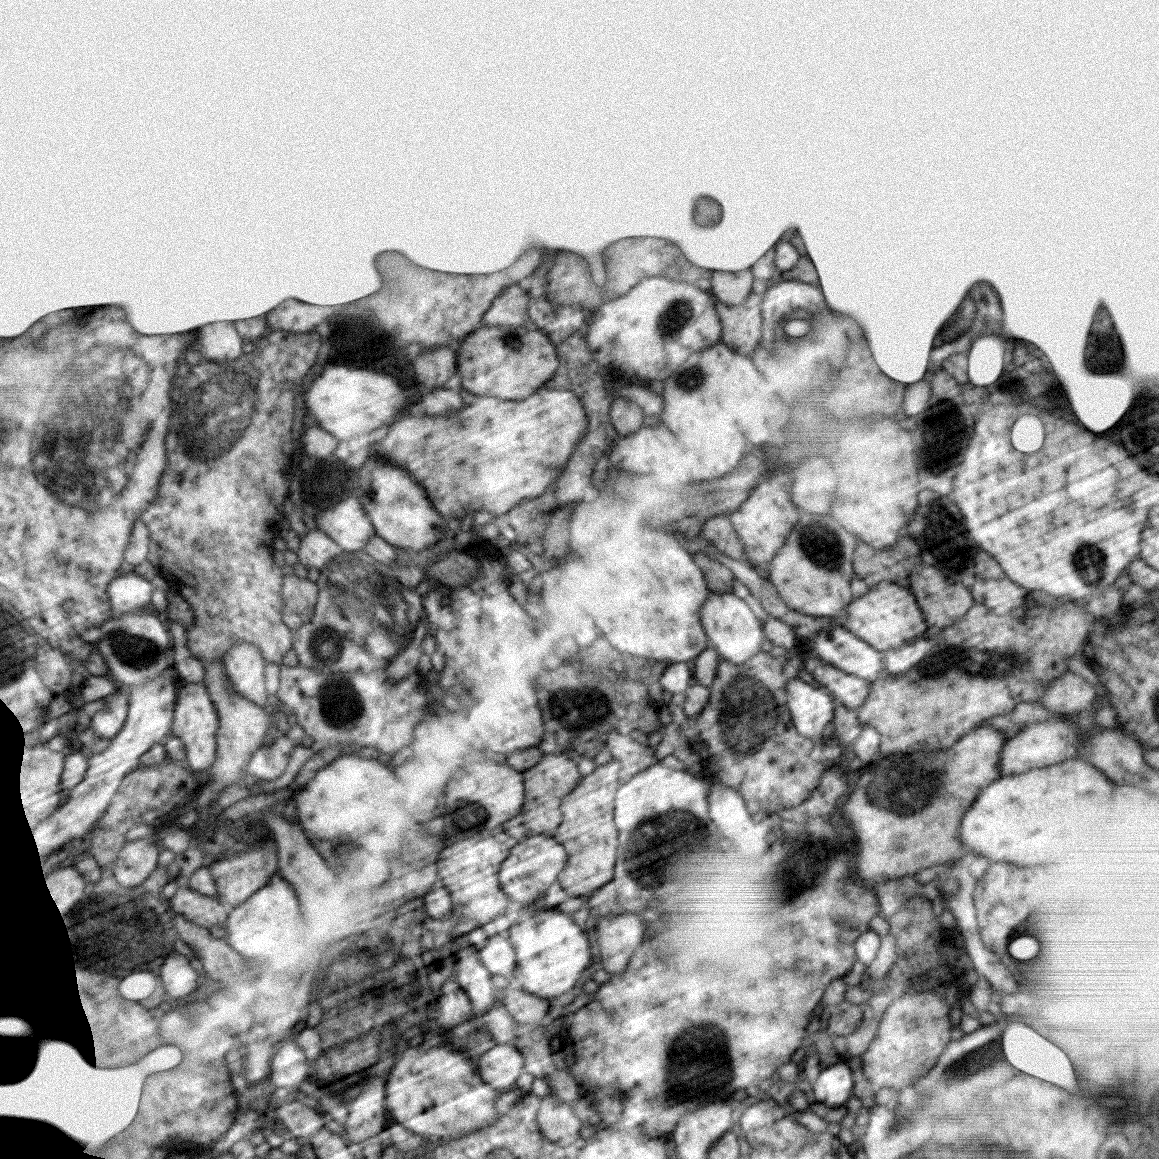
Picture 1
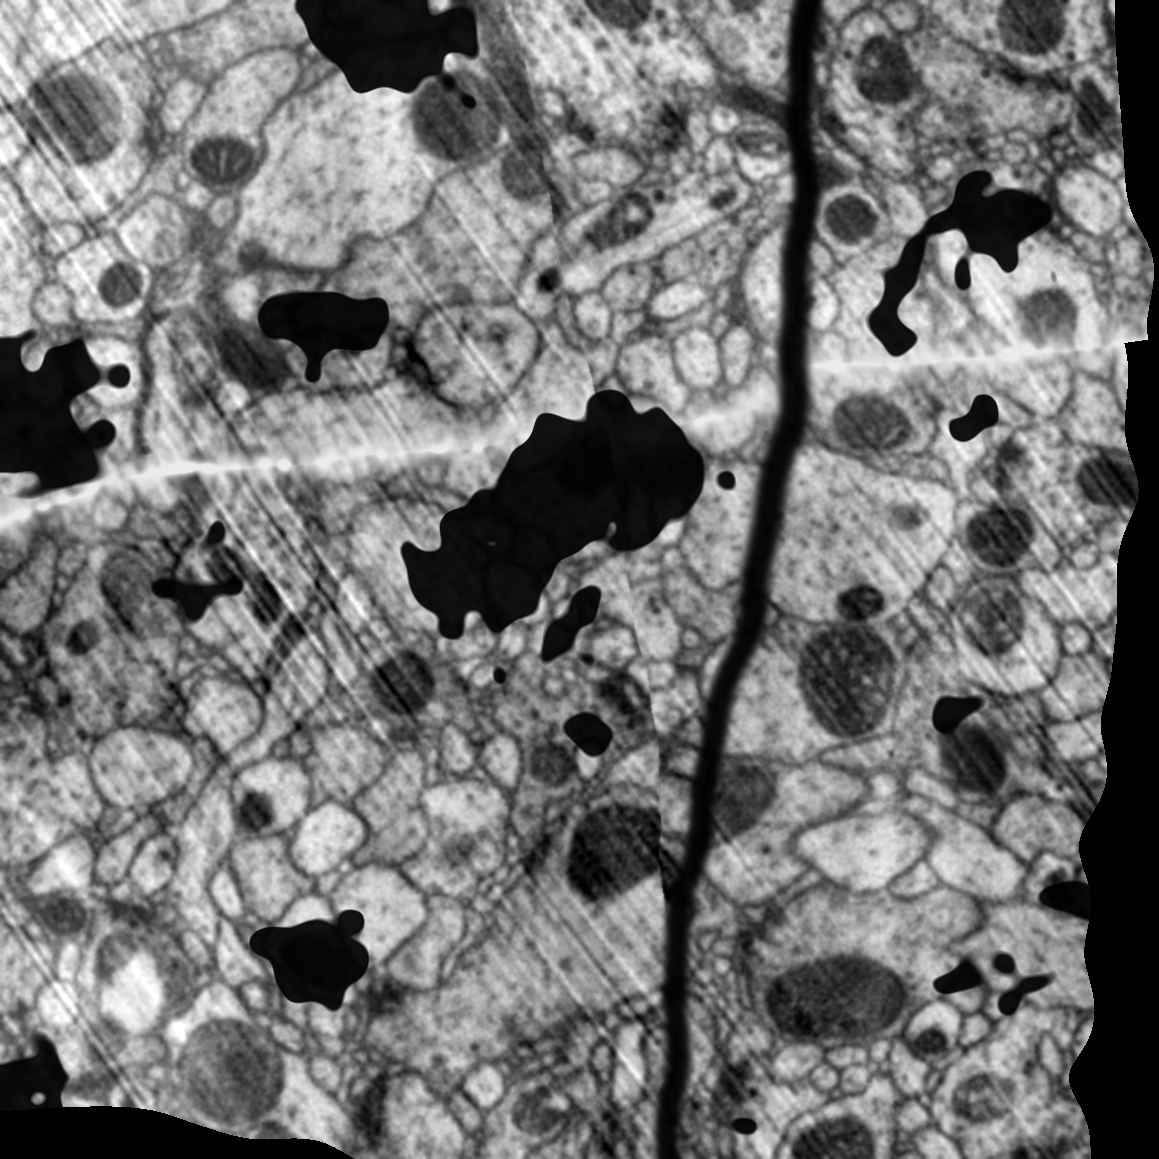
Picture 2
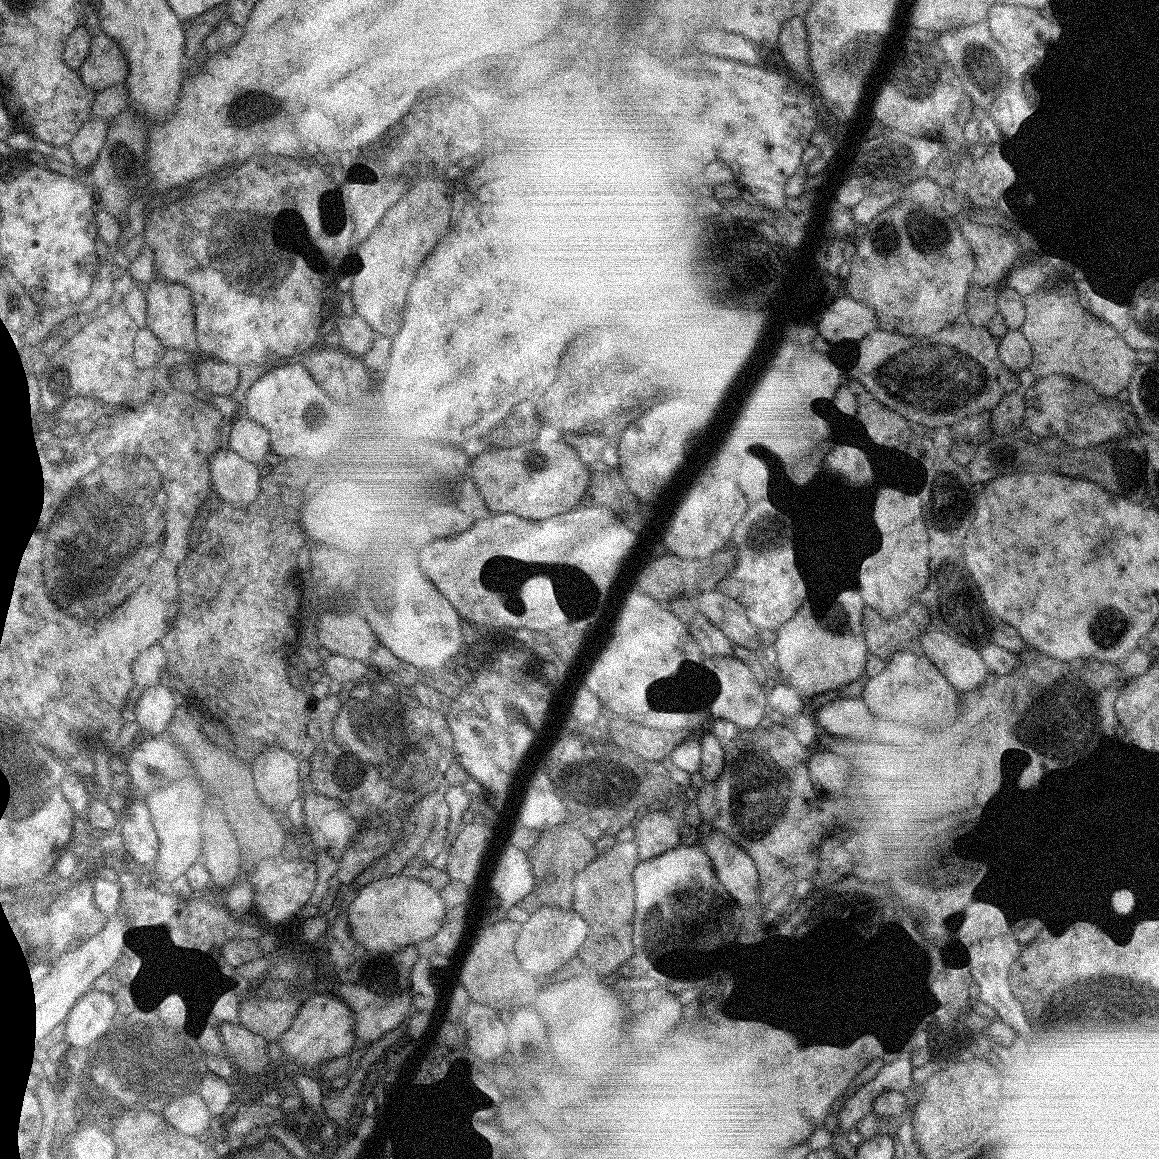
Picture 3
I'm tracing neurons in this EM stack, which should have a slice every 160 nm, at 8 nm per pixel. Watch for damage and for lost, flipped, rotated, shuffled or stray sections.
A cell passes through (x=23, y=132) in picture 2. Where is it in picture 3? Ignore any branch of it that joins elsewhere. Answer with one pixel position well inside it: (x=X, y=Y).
(x=170, y=312)

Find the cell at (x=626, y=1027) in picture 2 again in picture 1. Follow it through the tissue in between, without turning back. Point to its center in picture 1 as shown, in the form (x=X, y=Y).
(x=833, y=1089)

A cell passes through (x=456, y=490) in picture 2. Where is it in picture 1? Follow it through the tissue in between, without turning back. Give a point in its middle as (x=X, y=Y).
(x=651, y=449)

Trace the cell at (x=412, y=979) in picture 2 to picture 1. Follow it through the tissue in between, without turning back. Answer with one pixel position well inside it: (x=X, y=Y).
(x=618, y=934)

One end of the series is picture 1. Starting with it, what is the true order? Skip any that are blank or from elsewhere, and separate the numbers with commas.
1, 3, 2

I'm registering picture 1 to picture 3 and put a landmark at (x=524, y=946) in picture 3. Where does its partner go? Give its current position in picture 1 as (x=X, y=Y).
(x=507, y=867)

